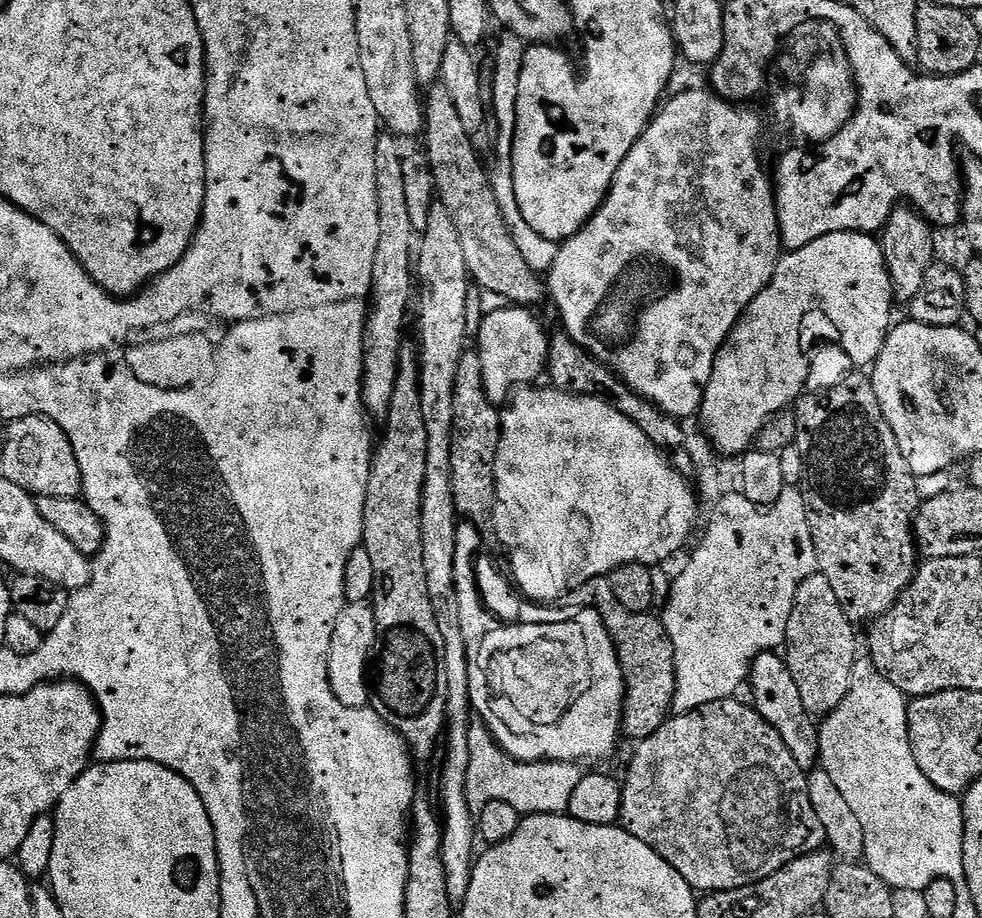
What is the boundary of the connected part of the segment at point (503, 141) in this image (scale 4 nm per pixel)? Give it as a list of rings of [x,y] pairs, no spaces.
[[[505,33],[504,38],[499,42],[496,50],[496,66],[494,68],[494,80],[492,82],[492,100],[494,104],[494,114],[498,124],[498,144],[496,146],[496,156],[498,160],[490,166],[490,179],[495,198],[498,201],[499,209],[502,210],[503,221],[506,222],[508,233],[518,252],[525,258],[526,264],[534,269],[538,274],[545,273],[552,268],[559,245],[557,241],[542,238],[522,216],[521,208],[518,206],[517,195],[514,192],[513,180],[513,135],[516,132],[516,106],[517,106],[517,86],[520,81],[521,64],[524,61],[525,45],[519,37]]]

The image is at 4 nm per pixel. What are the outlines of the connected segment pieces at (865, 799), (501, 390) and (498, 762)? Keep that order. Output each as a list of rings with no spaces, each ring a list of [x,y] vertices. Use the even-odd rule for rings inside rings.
[[[869,670],[855,677],[848,686],[848,692],[845,693],[841,702],[832,712],[823,717],[824,725],[820,728],[820,760],[823,770],[830,776],[830,779],[837,786],[839,793],[846,798],[847,805],[854,810],[855,817],[862,824],[862,834],[865,835],[864,852],[862,855],[863,863],[882,882],[886,882],[891,889],[895,888],[915,888],[919,890],[927,889],[927,884],[931,880],[936,880],[939,876],[945,876],[949,885],[964,878],[964,859],[962,858],[962,842],[964,841],[964,806],[963,803],[953,793],[938,790],[926,774],[918,766],[914,758],[914,750],[910,746],[910,734],[908,733],[908,705],[904,692],[898,690],[881,672]]]
[[[500,306],[497,312],[492,312],[480,324],[480,360],[478,368],[482,373],[484,390],[493,402],[504,402],[517,386],[527,385],[536,375],[543,373],[548,359],[549,333],[544,333],[542,325],[536,321],[535,311],[524,306]]]
[[[476,718],[469,721],[470,760],[465,776],[465,790],[472,811],[480,812],[491,801],[506,801],[524,814],[564,814],[570,795],[582,772],[573,761],[520,761],[501,751],[493,731]]]

